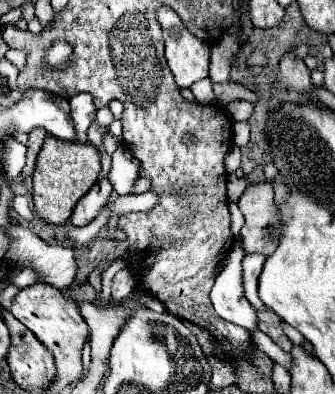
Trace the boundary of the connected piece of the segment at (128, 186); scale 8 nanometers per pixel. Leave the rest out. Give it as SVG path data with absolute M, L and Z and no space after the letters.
M119 146L111 158L113 166L109 172L109 182L113 184L113 190L119 196L133 194L133 186L139 180L139 160L125 146Z

